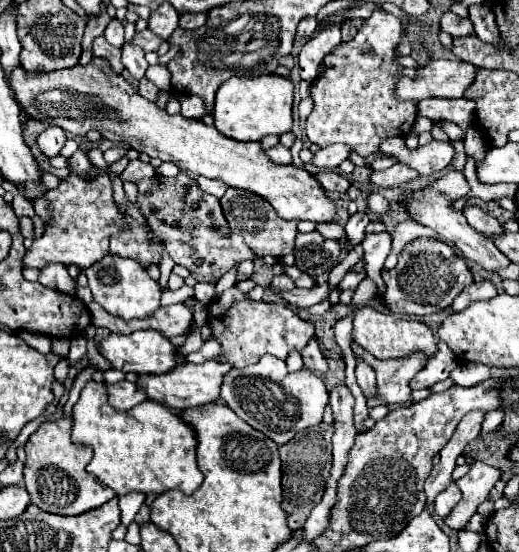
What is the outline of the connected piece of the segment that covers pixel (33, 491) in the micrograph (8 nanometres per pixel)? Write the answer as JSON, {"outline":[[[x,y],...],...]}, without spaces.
{"outline":[[[59,417],[55,421],[45,421],[29,437],[25,445],[25,489],[31,495],[31,503],[47,513],[57,515],[81,515],[85,511],[97,509],[115,497],[115,491],[93,479],[85,469],[93,451],[89,447],[77,447],[71,443],[73,417]]]}

